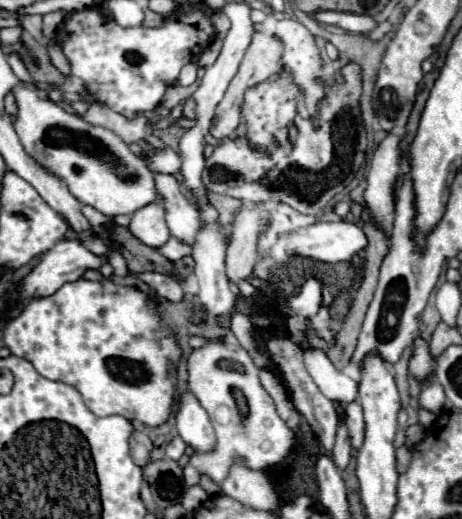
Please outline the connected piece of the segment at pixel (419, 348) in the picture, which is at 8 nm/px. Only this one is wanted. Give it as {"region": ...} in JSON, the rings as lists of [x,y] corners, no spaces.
{"region":[[[423,338],[413,342],[413,356],[409,360],[409,374],[413,374],[419,382],[429,378],[435,372],[435,360],[429,354],[429,344]]]}

